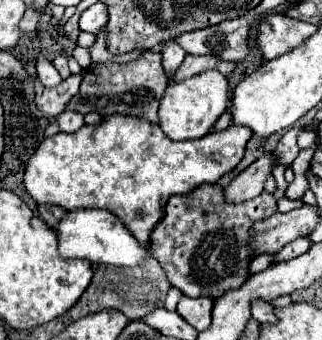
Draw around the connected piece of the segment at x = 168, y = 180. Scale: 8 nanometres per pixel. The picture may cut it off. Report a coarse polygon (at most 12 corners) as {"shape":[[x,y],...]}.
{"shape":[[111,114],[45,138],[37,204],[107,210],[145,244],[167,200],[243,160],[249,126],[175,142]]}

